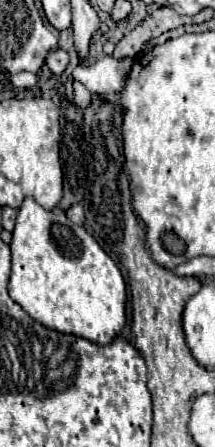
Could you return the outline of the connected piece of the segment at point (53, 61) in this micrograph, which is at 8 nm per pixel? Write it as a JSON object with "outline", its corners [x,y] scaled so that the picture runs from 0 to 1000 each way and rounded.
{"outline":[[[270,105],[270,110],[233,114],[233,119],[223,119],[223,128],[233,128],[223,150],[242,154],[242,163],[251,163],[251,168],[288,168],[288,163],[298,163],[298,154],[307,154],[307,145],[316,145],[316,114]]]}

